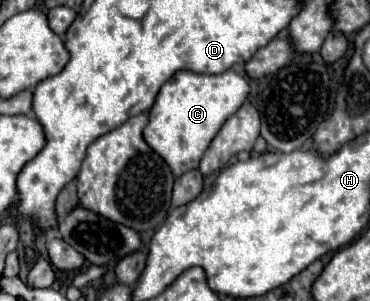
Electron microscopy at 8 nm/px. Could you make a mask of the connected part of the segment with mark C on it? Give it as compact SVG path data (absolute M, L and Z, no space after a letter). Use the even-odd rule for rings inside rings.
M181 70L161 86L157 100L149 110L149 124L143 130L143 138L179 178L181 174L199 166L209 142L215 138L223 122L241 108L247 96L247 80L233 70L215 76Z

